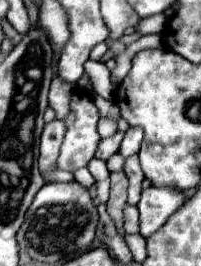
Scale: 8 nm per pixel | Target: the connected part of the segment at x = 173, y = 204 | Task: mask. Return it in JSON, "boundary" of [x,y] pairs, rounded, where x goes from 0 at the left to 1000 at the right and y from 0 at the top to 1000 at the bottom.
{"boundary":[[[751,699],[701,722],[701,752],[682,767],[701,812],[692,812],[692,850],[701,850],[701,887],[741,895],[761,872],[781,872],[831,820],[881,797],[920,767],[910,722],[881,722],[871,707],[781,707]]]}

